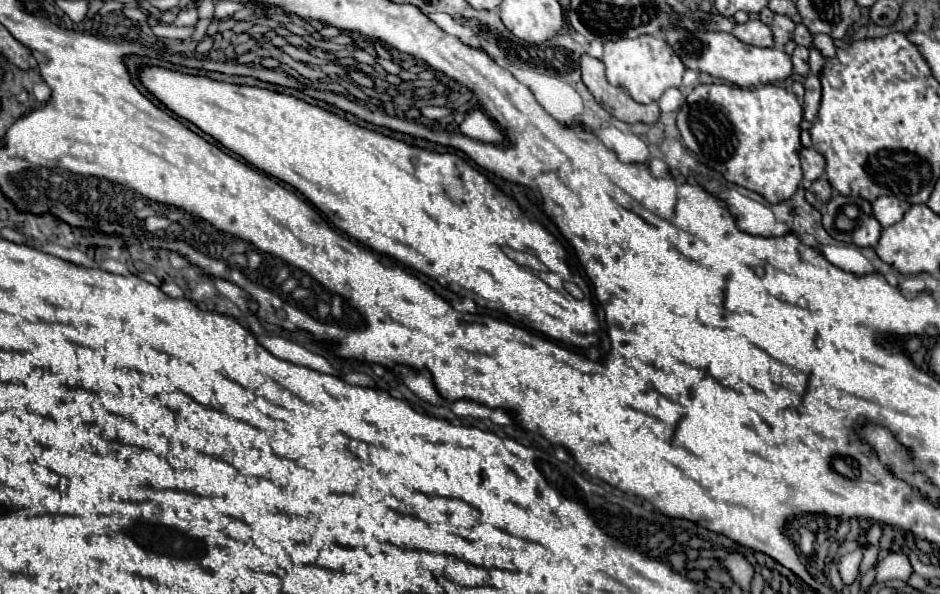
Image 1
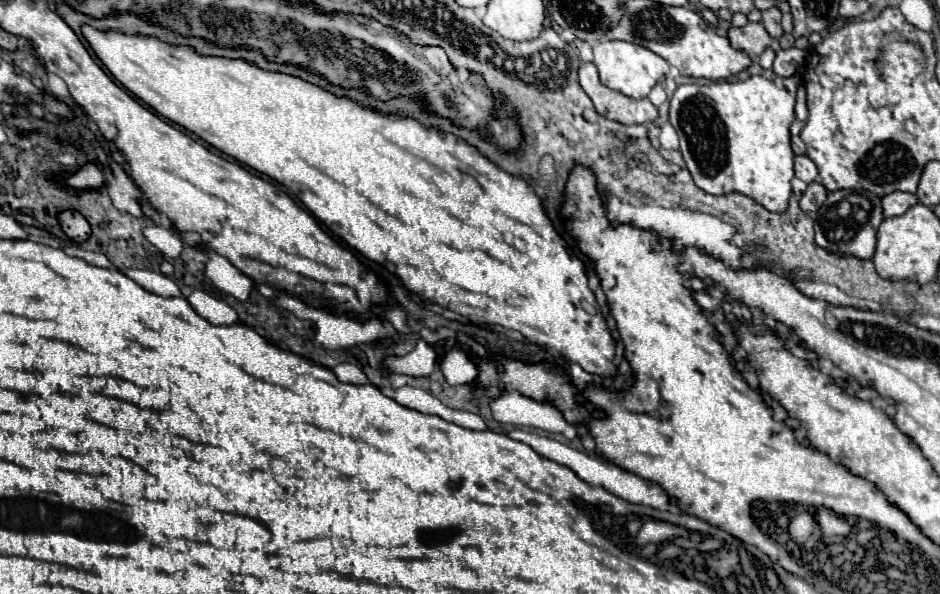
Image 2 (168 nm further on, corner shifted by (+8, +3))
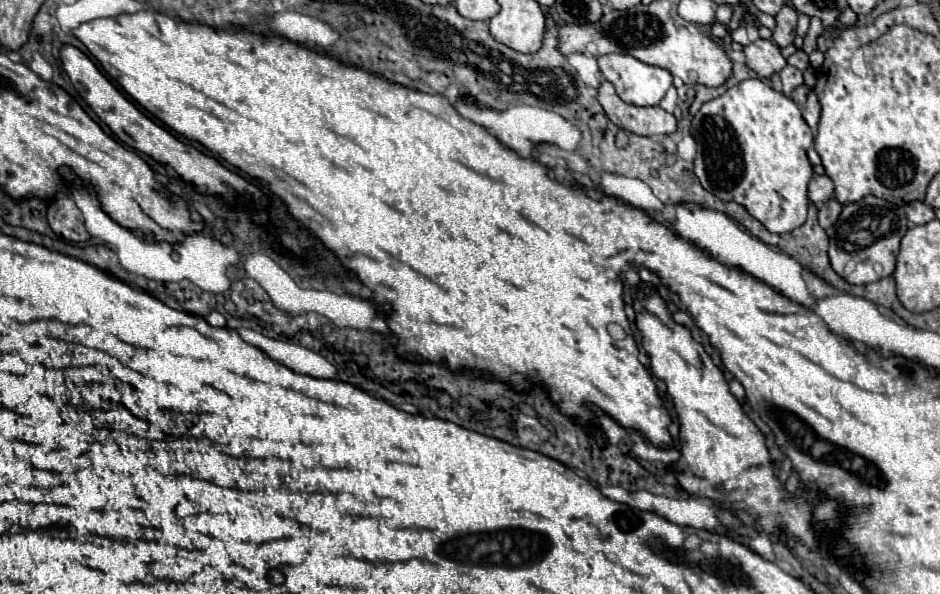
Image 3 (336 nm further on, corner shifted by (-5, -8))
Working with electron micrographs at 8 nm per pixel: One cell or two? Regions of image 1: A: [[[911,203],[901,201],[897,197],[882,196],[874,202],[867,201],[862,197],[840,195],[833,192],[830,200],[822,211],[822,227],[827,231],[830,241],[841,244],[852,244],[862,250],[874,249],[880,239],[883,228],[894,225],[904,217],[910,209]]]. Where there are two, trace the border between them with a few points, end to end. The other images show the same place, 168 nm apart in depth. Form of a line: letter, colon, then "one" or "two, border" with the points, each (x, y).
A: two, border (872, 202), (873, 215), (882, 228)

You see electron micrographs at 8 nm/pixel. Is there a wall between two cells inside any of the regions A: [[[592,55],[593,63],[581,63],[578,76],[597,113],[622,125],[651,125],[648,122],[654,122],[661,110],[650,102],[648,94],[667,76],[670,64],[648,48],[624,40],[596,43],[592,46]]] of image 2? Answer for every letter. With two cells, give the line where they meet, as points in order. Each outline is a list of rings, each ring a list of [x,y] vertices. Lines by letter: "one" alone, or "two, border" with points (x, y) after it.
A: two, border (592, 63), (598, 72), (598, 78), (611, 89), (616, 89), (629, 97), (647, 97)

